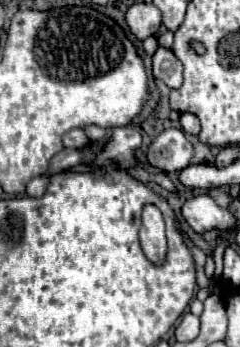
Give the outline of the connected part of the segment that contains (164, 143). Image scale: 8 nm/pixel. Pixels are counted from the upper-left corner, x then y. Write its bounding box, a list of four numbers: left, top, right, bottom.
[147,129,193,173]

